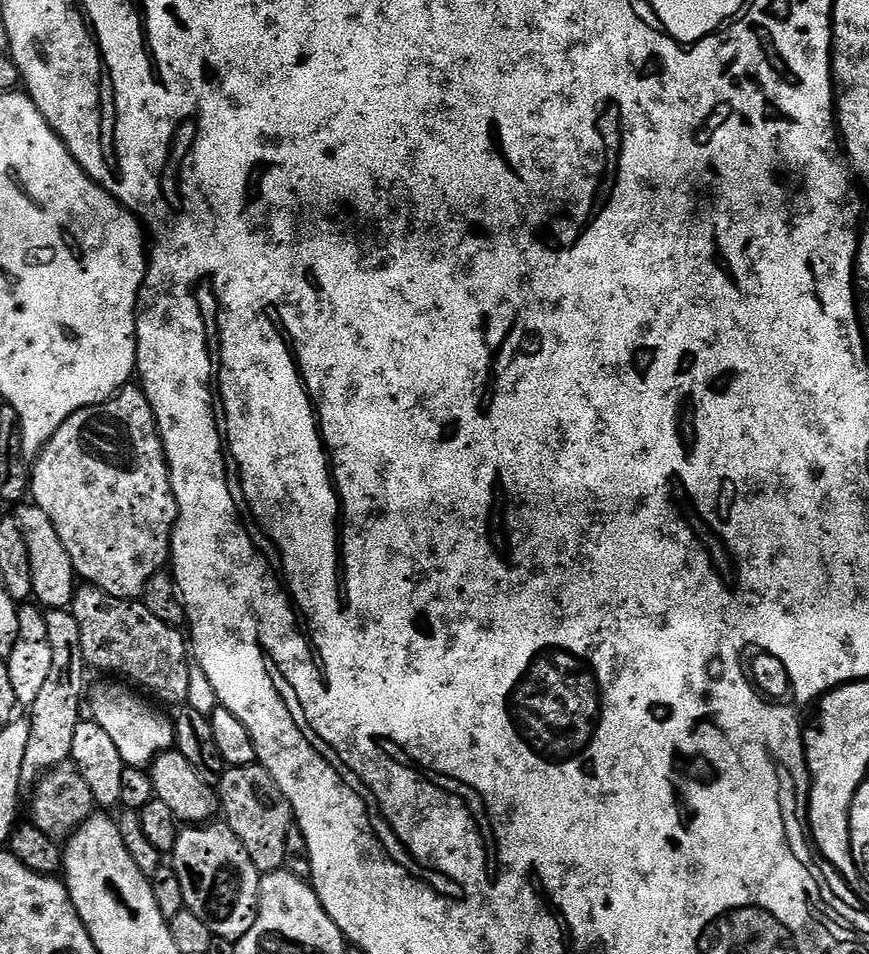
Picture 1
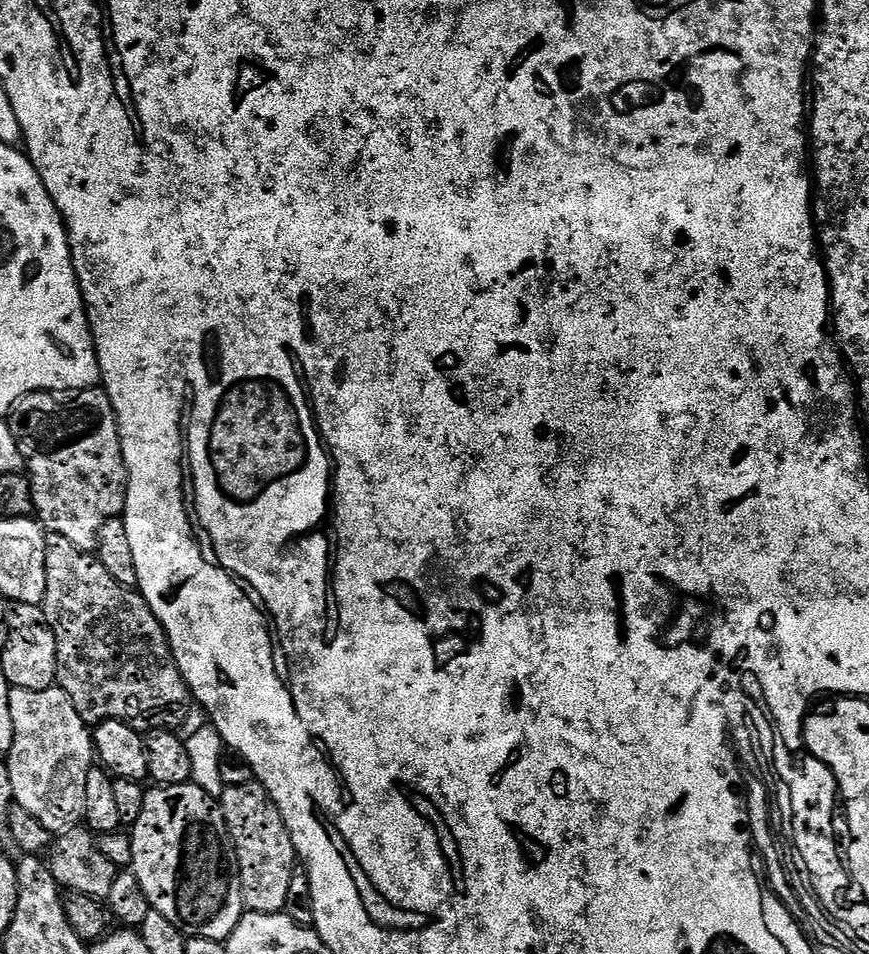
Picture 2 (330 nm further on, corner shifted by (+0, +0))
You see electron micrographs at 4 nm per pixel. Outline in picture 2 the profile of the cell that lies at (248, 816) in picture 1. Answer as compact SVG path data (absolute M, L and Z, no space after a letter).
M258 782L225 787L218 803L228 823L228 835L234 849L247 911L283 913L288 906L290 882L298 868L298 857L292 835L288 833L278 806Z

